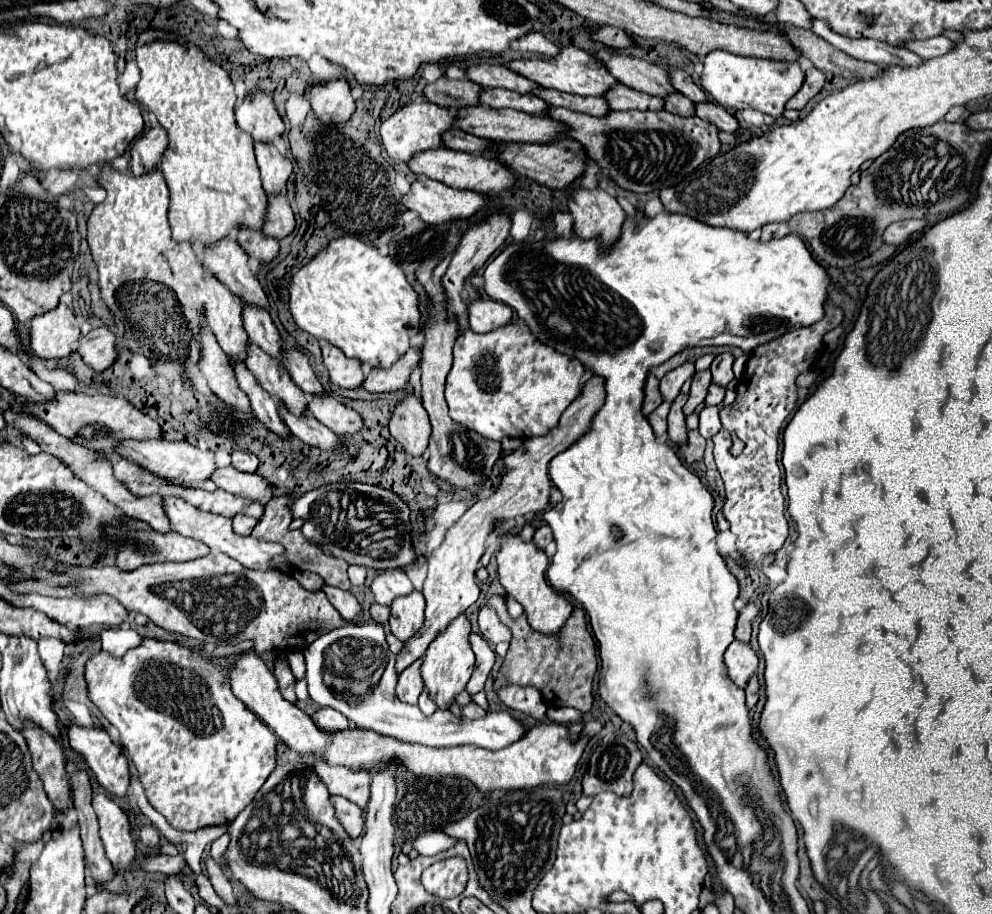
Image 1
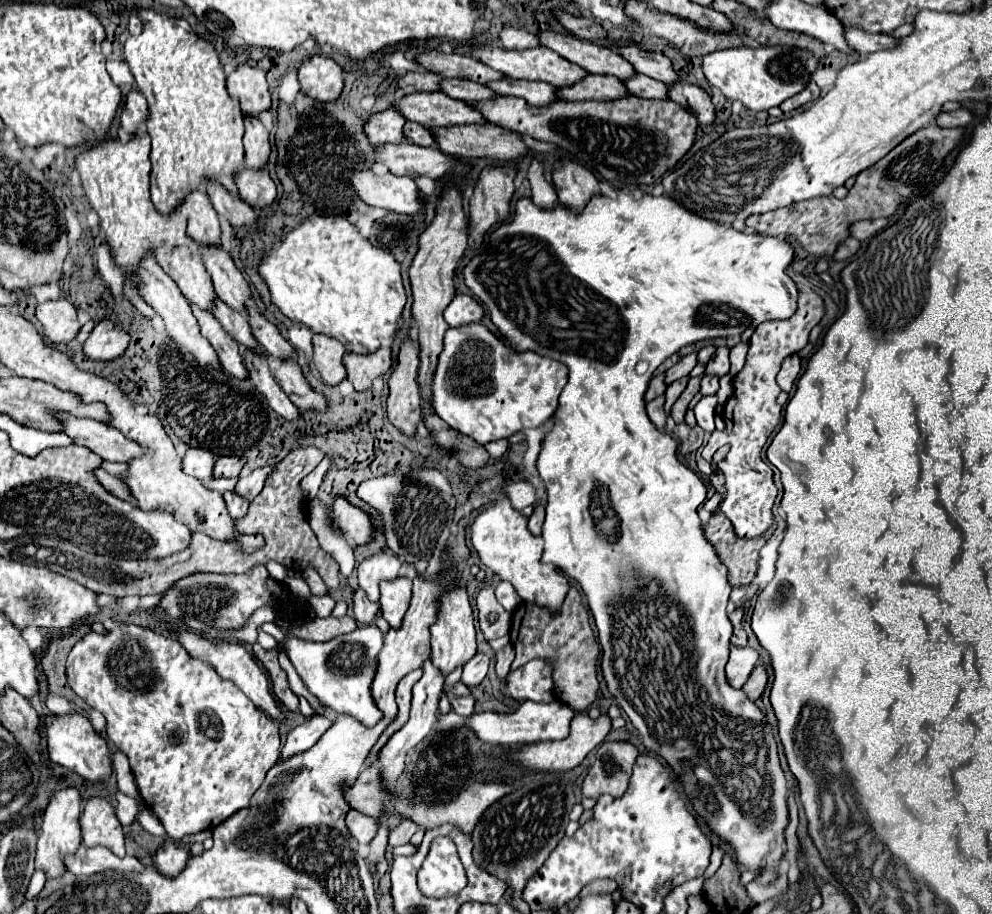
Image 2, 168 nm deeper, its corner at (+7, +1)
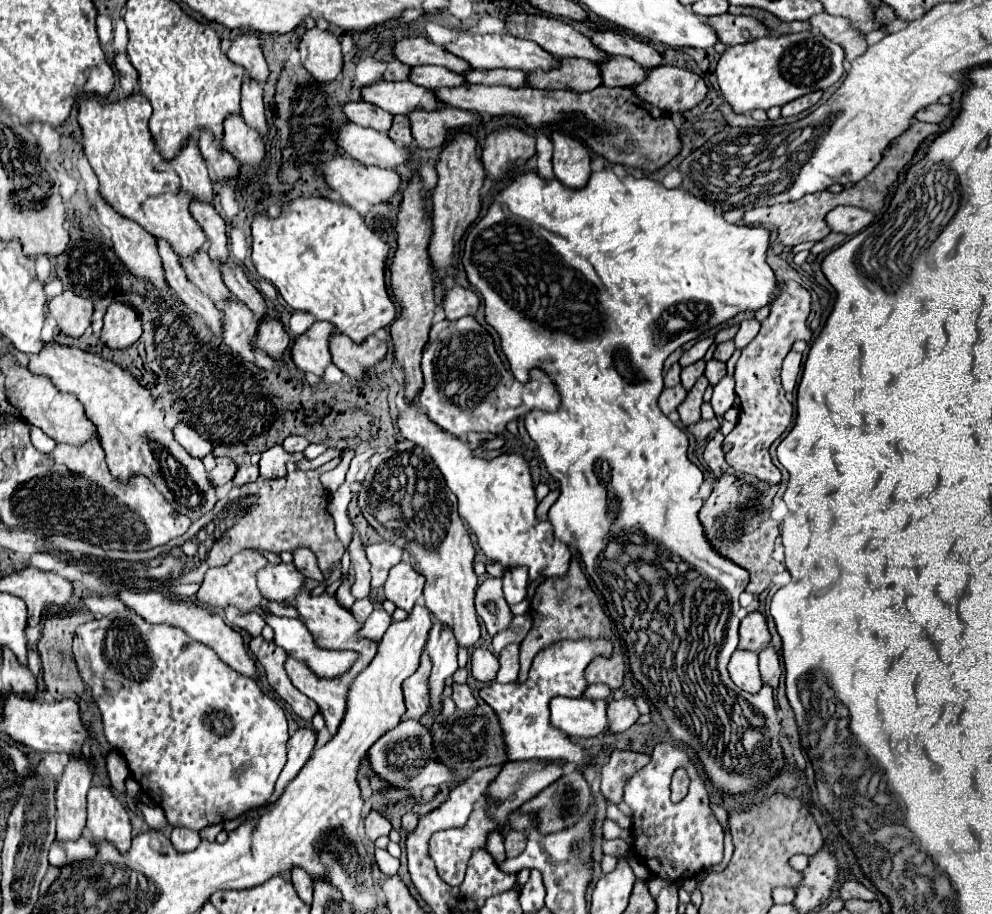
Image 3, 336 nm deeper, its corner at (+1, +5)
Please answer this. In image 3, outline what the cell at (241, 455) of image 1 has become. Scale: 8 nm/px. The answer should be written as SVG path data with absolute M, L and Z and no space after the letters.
M216 458L216 466L208 476L210 476L212 484L226 484L232 480L236 470L238 470L238 466L232 458Z

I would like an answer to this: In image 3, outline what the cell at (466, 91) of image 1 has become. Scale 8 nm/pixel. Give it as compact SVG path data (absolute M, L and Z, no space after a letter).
M394 60L394 62L388 64L388 70L386 70L386 74L384 74L384 80L392 80L392 82L410 80L410 72L412 72L412 66Z

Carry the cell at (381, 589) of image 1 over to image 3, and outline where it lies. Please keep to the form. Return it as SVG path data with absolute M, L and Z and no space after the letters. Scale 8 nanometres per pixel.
M390 542L372 544L366 548L366 558L372 564L372 588L382 588L388 576L388 570L402 562L402 550Z

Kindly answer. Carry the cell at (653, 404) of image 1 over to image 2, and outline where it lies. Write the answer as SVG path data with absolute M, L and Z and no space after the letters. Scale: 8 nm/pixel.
M656 374L656 376L652 378L652 382L650 382L648 390L646 390L646 402L650 402L650 400L658 398L660 394L664 394L664 390L666 390L666 382L664 382L664 374Z

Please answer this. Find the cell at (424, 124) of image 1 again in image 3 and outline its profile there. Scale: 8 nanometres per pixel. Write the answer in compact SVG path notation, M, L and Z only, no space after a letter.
M350 102L344 106L344 114L348 116L350 122L360 124L364 128L374 128L378 132L388 132L394 120L392 114L368 102Z

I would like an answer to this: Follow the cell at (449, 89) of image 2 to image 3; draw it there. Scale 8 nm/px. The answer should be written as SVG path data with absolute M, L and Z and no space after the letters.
M418 66L412 70L410 80L418 86L428 88L428 90L454 88L454 86L468 84L462 74L454 74L454 72L450 72L446 68L438 68L438 66Z

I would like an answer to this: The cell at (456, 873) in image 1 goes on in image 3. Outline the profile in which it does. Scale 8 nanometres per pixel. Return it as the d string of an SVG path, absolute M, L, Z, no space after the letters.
M484 808L472 812L468 824L464 828L452 828L436 832L430 838L430 856L436 864L438 876L450 884L458 886L464 880L466 864L470 860L472 850L484 848L486 834L496 828Z

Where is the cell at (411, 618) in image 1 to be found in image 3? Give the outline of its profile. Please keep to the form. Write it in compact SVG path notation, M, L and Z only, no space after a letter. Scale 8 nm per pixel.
M408 562L396 564L390 570L388 580L384 584L386 598L404 612L412 610L416 600L422 596L422 588L424 588L424 576L420 576Z

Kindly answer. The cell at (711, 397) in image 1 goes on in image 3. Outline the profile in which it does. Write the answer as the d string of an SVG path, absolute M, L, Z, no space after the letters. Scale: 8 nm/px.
M710 360L706 364L706 372L704 374L706 374L710 386L716 386L726 376L726 364L724 362L718 362L718 360Z

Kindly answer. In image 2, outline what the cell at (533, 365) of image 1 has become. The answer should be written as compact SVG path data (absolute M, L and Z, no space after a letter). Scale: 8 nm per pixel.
M472 322L472 324L464 324L464 326L456 326L456 328L448 328L446 334L444 334L444 350L442 354L438 356L438 366L434 370L434 378L432 378L432 400L430 400L430 406L434 410L436 416L440 416L442 420L446 420L446 424L470 438L474 438L478 444L488 444L492 440L500 440L500 438L508 438L512 436L514 432L522 430L522 428L538 428L540 424L544 424L552 414L554 410L558 408L558 396L562 392L562 388L566 386L568 382L568 368L562 364L562 362L556 362L556 360L550 360L550 358L544 358L536 352L514 352L510 346L506 346L504 342L500 342L482 322Z

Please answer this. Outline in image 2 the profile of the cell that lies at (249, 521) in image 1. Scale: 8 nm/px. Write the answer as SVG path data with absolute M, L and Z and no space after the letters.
M234 490L224 492L224 500L226 500L226 508L228 508L232 520L242 518L246 514L246 510L248 510L248 504L250 504L248 500L242 500L242 496L238 496Z

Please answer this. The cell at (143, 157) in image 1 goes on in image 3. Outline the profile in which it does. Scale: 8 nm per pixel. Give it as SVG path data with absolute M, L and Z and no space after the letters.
M118 54L116 56L116 70L118 70L118 76L120 76L120 86L122 86L122 92L124 96L132 96L138 92L138 74L136 74L136 68L132 68L130 60L126 54Z

